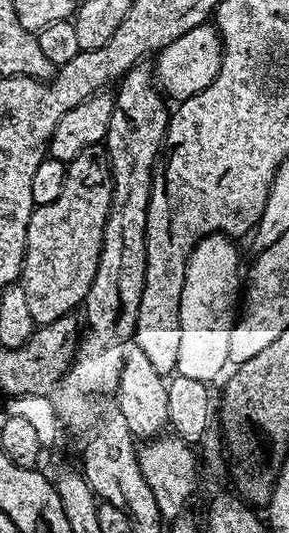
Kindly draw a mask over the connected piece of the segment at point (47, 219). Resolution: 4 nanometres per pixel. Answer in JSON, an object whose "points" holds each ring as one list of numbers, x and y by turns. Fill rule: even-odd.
{"points":[[89,147,66,164,60,197,43,207,35,206,30,214,20,284,35,324,51,323,71,314,85,300,92,277,96,277,113,188,105,150]]}

